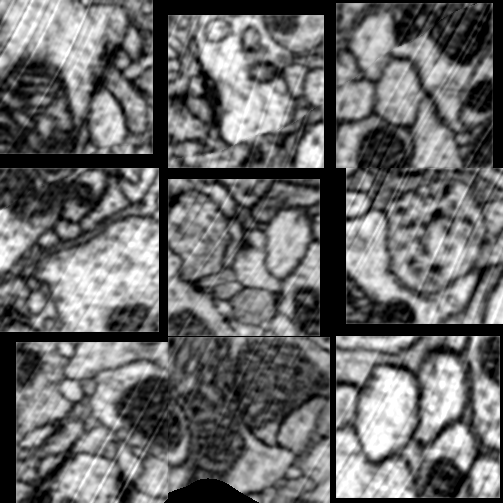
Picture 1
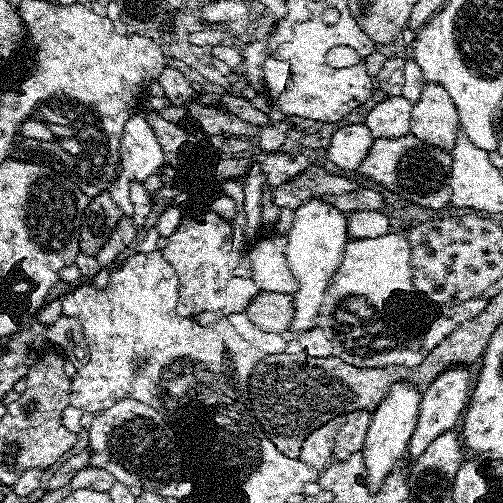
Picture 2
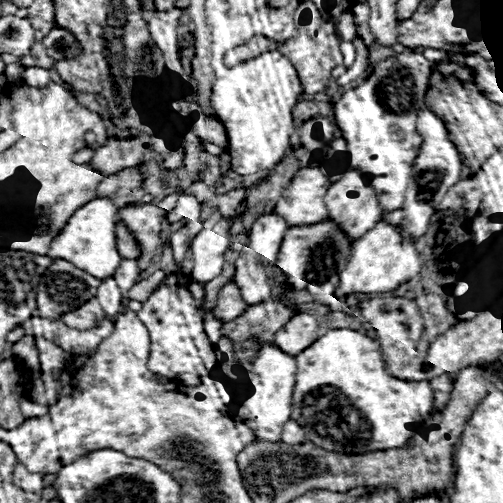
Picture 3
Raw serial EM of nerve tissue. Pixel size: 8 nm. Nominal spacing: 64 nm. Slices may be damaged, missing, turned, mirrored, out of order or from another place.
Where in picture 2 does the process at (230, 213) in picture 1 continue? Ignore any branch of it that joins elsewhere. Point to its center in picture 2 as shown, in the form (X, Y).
(225, 205)

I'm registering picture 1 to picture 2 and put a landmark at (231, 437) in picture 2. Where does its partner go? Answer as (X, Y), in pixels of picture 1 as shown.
(219, 429)

